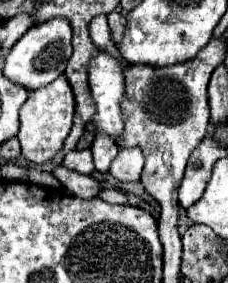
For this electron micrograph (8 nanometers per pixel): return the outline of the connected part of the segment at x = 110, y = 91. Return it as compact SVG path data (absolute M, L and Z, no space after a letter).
M100 52L90 62L90 90L94 96L94 102L98 106L96 110L96 130L106 132L110 138L120 138L124 120L120 110L120 98L124 96L124 74L122 66L116 58L112 58L106 52Z

